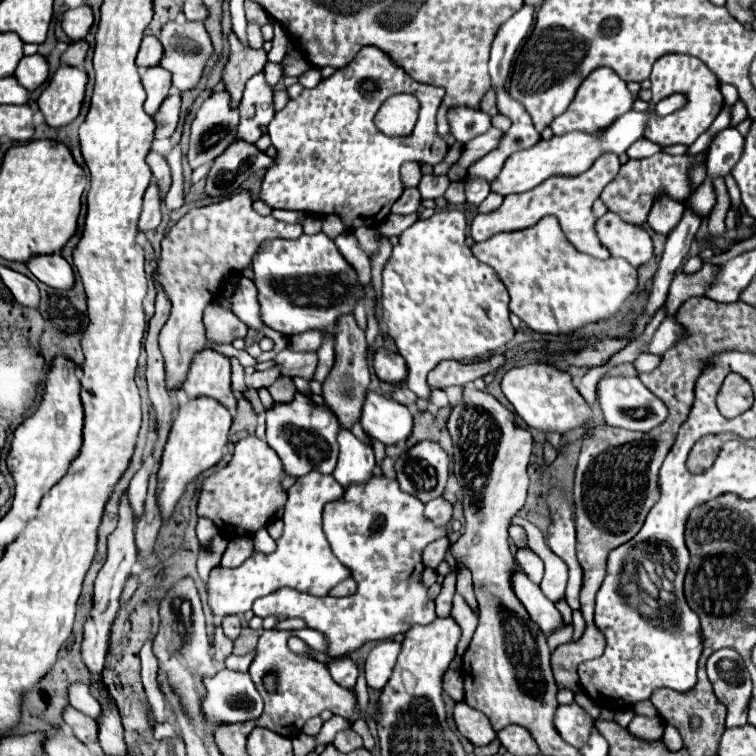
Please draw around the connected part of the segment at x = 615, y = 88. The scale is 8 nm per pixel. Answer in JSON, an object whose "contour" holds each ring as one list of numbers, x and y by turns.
{"contour":[[595,68,595,72,591,72,591,76,587,76,587,80,583,80,583,84,577,88,577,94,569,104,569,108,551,122,551,130,555,134,563,134,571,130,595,134,607,128,611,120,615,120,617,116,629,112,633,106,633,100,635,98,627,90,627,82,623,82,615,72,611,72,611,68]]}

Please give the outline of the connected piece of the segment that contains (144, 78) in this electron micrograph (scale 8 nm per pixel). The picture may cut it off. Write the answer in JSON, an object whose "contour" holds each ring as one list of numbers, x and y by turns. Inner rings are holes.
{"contour":[[153,66,153,68,147,68,141,72,141,82,143,82,145,92,147,92,145,112,153,116,161,108,163,100,169,96,171,74,161,66]]}

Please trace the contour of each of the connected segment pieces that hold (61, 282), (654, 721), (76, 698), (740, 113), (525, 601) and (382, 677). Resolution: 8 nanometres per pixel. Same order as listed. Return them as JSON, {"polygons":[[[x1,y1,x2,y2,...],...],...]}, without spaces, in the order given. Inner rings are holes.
{"polygons":[[[61,254,37,256,27,262,27,268,33,272,37,280,51,288,73,288,75,286,75,270]],[[635,716,627,726,631,736,635,736,635,738,639,738,643,742,657,742,661,738,661,734,663,734,663,728,665,728,665,724,663,724,663,720,659,716,657,718]],[[73,684,69,688,69,700,73,708,77,708,93,720,99,720,99,702,91,696,91,690,85,684]],[[738,100,735,105,732,107,731,112,731,126,737,126,741,120,748,118,748,112,745,105]],[[519,570,513,574,513,590,521,604,527,608,531,620,541,628,545,636,551,636,555,630,563,628,563,616,557,612,555,604]],[[385,640,379,642,365,660,365,674,367,674,367,686,381,690,387,680,391,678,391,672,395,668,395,660,399,656,401,642]]]}

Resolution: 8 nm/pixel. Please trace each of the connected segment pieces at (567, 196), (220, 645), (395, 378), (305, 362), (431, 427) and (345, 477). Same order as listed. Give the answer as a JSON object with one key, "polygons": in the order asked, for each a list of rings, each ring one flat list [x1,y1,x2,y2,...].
{"polygons":[[[604,153,593,162,593,166,587,172,583,172,579,176,553,176,553,178,547,178,547,182,539,184,529,192,511,194,503,200,503,204,495,212,477,214,477,218,473,220,473,226,471,226,471,236,473,236,475,242,483,242,483,240,489,240,491,236,495,236,499,232,513,232,513,230,529,228,529,226,537,224,543,216,553,214,553,216,557,216,561,230,565,232,569,242,579,252,585,252,585,254,599,258,599,260,605,260,605,258,609,258,609,252,599,242,599,238,595,234,593,224,595,224,597,218,593,216,591,206,599,198,603,188,617,176,620,166,619,157,616,154]],[[217,628,215,630,215,638,213,638,213,656,215,656,217,664,223,666,225,658,231,656,231,654,233,654,233,642,227,640,227,636,223,634,221,628]],[[379,348,375,352,375,374,379,376,379,380,387,382,387,384,393,384,393,386,401,386,405,384,407,380,407,364,405,360,395,354,395,352,389,352,385,348]],[[283,350,275,356,275,362,283,366,283,374,287,376,301,376,311,380,313,372,317,368,317,354,313,352,291,352]],[[431,412,415,414,415,428,413,428,413,434,407,438,407,448,411,448,413,444,417,444,421,440,435,440,437,442,439,436,441,436,441,430,437,428]],[[341,428,339,430,339,448,341,448,341,454,339,454,339,462,337,462,337,468,335,468,335,480,339,480,339,484,343,488,351,486,353,482,361,484,361,482,367,482,373,478,373,468,377,466,375,464,375,456,373,456,373,448,359,442,351,430,347,428]]]}

